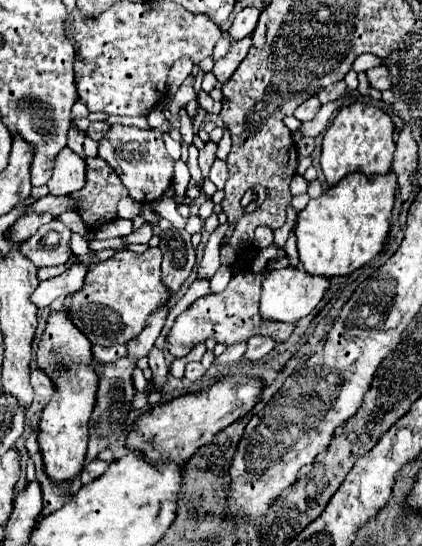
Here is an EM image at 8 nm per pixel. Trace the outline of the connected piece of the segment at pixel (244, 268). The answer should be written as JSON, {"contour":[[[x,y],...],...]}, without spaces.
{"contour":[[[242,258],[238,260],[236,270],[238,270],[238,274],[232,276],[228,288],[222,294],[208,294],[208,296],[198,298],[186,312],[182,312],[174,320],[174,326],[168,332],[168,350],[174,358],[186,356],[196,344],[200,344],[208,338],[216,338],[218,342],[232,344],[232,342],[240,342],[240,338],[248,340],[252,336],[262,334],[262,336],[272,336],[280,344],[292,334],[294,324],[264,322],[260,318],[260,312],[258,312],[260,282],[264,280],[264,274],[268,270],[264,270],[262,274],[252,274],[250,272],[250,260],[242,260]]]}

